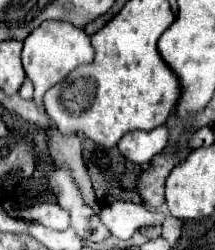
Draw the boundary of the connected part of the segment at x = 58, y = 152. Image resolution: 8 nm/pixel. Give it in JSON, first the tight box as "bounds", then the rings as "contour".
{"bounds":[48,130,102,214],"contour":[[[48,130],[48,144],[50,144],[50,156],[54,160],[54,164],[66,164],[76,180],[76,184],[80,186],[80,192],[84,196],[84,200],[88,202],[88,206],[100,214],[102,206],[94,194],[88,170],[84,166],[84,158],[82,158],[82,150],[80,150],[80,140],[78,136],[64,136],[58,130]]]}

